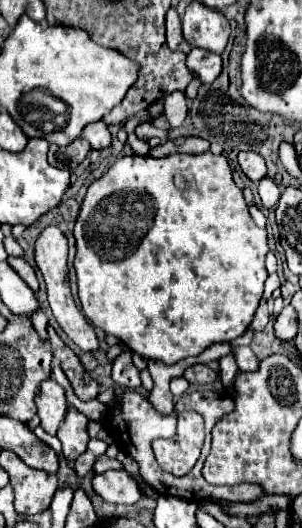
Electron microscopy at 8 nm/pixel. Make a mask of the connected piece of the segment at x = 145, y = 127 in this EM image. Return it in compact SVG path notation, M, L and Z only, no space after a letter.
M140 123L138 127L136 127L136 135L138 135L138 139L142 139L142 141L148 141L150 137L154 137L154 135L158 135L158 137L164 137L166 139L166 131L160 131L160 129L156 129L152 123Z

